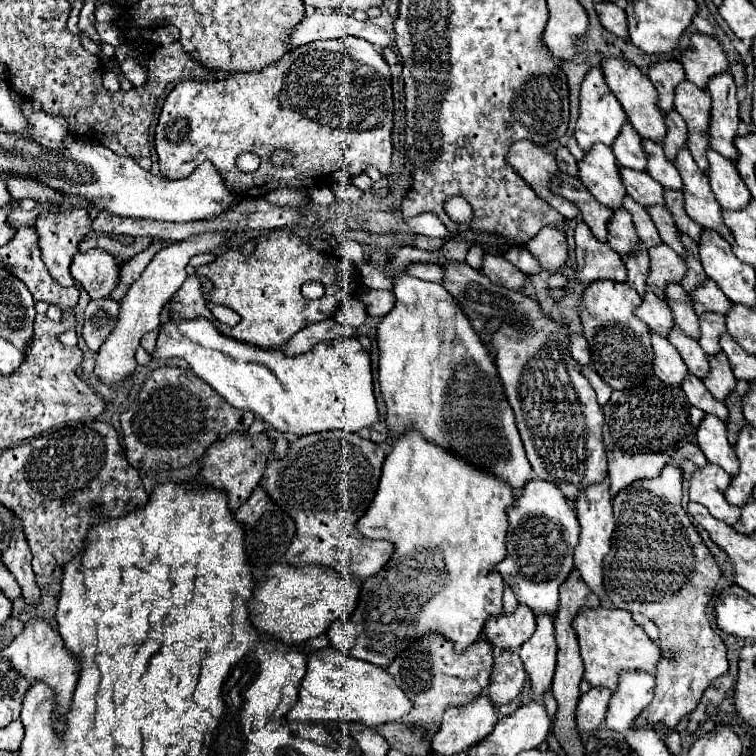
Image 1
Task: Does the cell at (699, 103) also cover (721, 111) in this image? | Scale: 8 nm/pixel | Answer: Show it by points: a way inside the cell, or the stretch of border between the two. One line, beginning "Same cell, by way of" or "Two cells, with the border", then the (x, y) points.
Two cells, with the border (707, 90), (709, 91), (712, 102), (712, 112), (709, 130), (710, 148)

